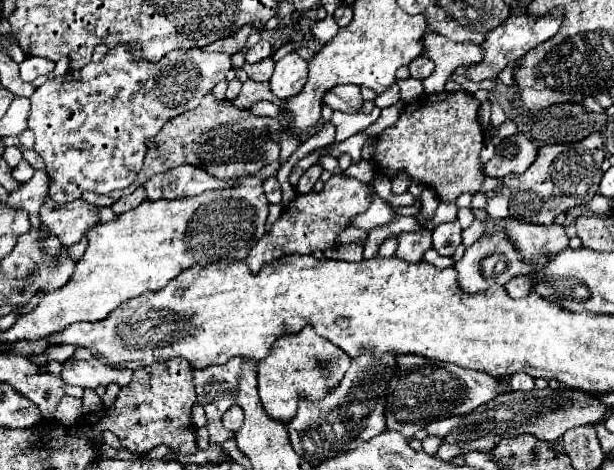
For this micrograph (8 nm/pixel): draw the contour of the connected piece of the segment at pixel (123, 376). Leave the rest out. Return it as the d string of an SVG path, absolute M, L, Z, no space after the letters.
M76 349L72 359L76 361L76 365L62 367L62 379L68 385L94 389L98 385L110 385L110 383L128 385L132 381L132 371L116 371L114 367L102 365L98 359L92 359L92 355L88 355L88 351L84 349Z

